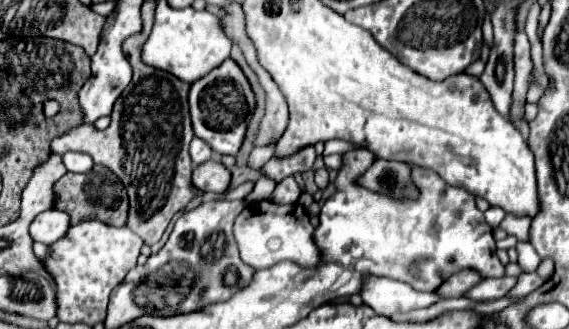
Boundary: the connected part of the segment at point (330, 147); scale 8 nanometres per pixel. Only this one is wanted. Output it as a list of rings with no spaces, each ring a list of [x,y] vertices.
[[[329,140],[329,142],[325,142],[325,152],[323,152],[323,156],[327,156],[327,154],[343,154],[343,152],[347,152],[347,150],[351,150],[351,148],[355,148],[355,146],[349,144],[349,142]]]

